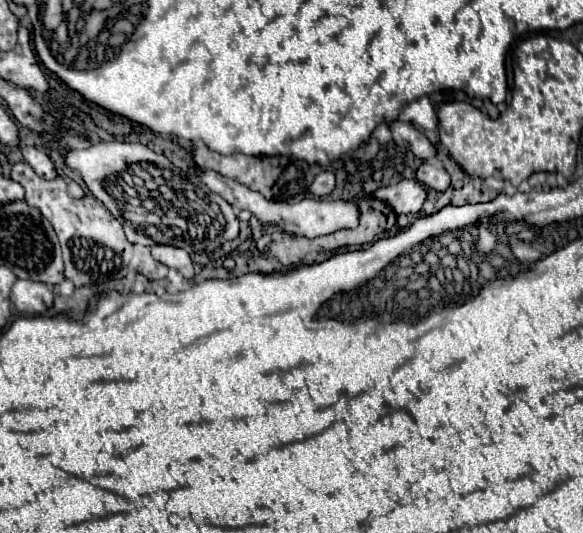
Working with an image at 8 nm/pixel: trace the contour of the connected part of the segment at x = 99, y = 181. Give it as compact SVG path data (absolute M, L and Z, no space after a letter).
M97 142L83 150L67 146L63 150L65 166L81 174L89 192L121 222L131 244L169 244L203 254L239 236L239 218L227 200L213 194L195 174L183 172L143 144Z

